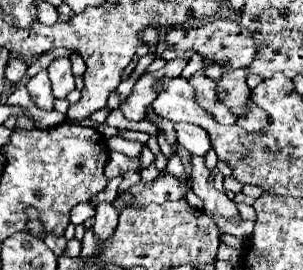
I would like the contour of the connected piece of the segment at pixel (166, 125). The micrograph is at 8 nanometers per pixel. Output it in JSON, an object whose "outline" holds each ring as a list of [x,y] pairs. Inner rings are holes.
{"outline":[[[147,114],[143,116],[143,120],[147,120],[147,122],[151,122],[151,124],[155,126],[155,128],[159,128],[159,130],[163,130],[163,134],[167,136],[167,142],[169,142],[169,146],[171,146],[173,154],[175,154],[176,153],[175,146],[177,144],[177,140],[176,140],[176,134],[174,130],[174,124],[169,120],[161,120],[159,116],[155,116],[155,118],[151,120],[151,118],[147,116]]]}

